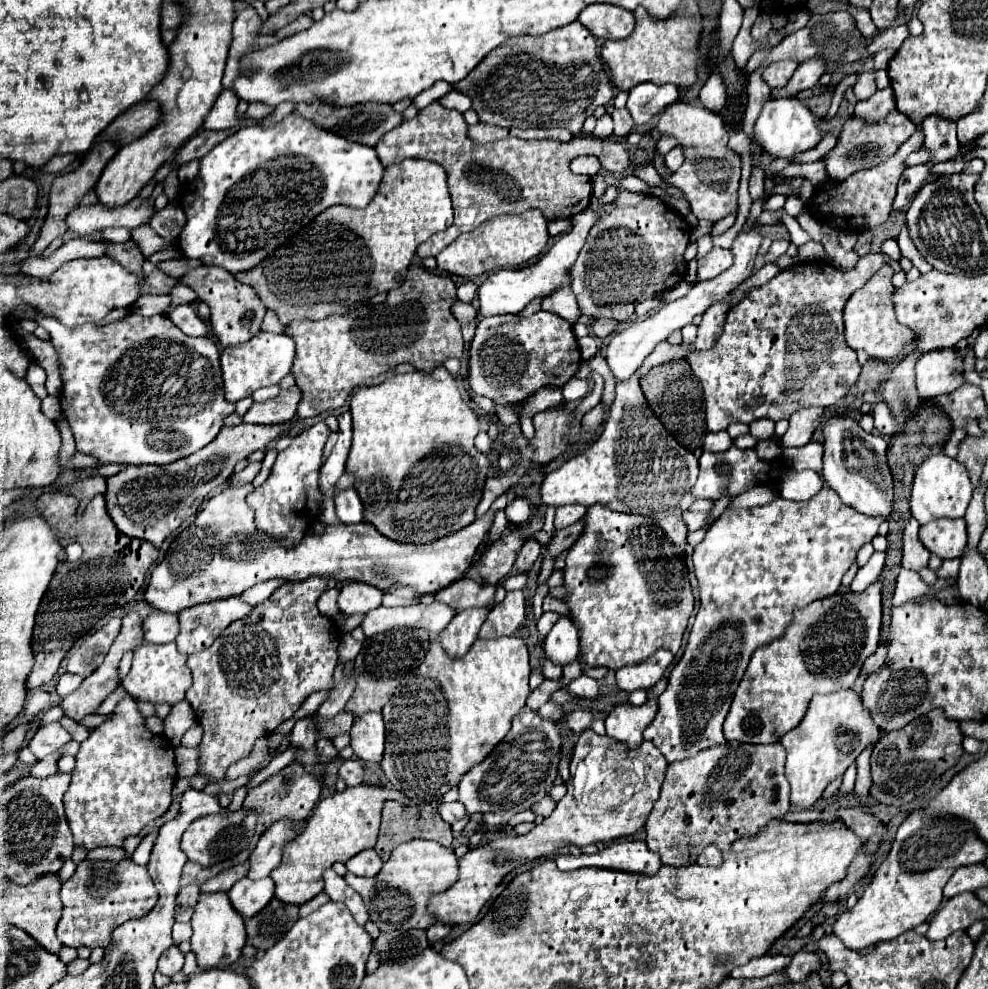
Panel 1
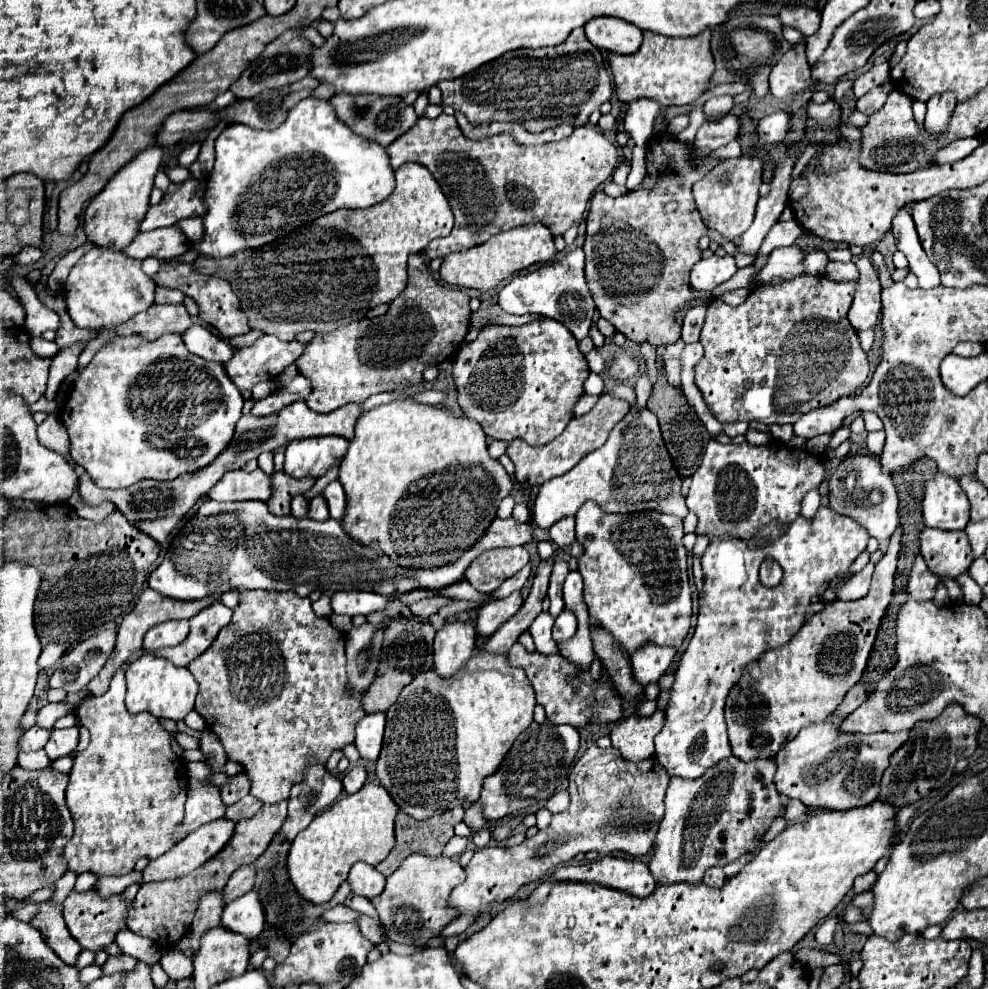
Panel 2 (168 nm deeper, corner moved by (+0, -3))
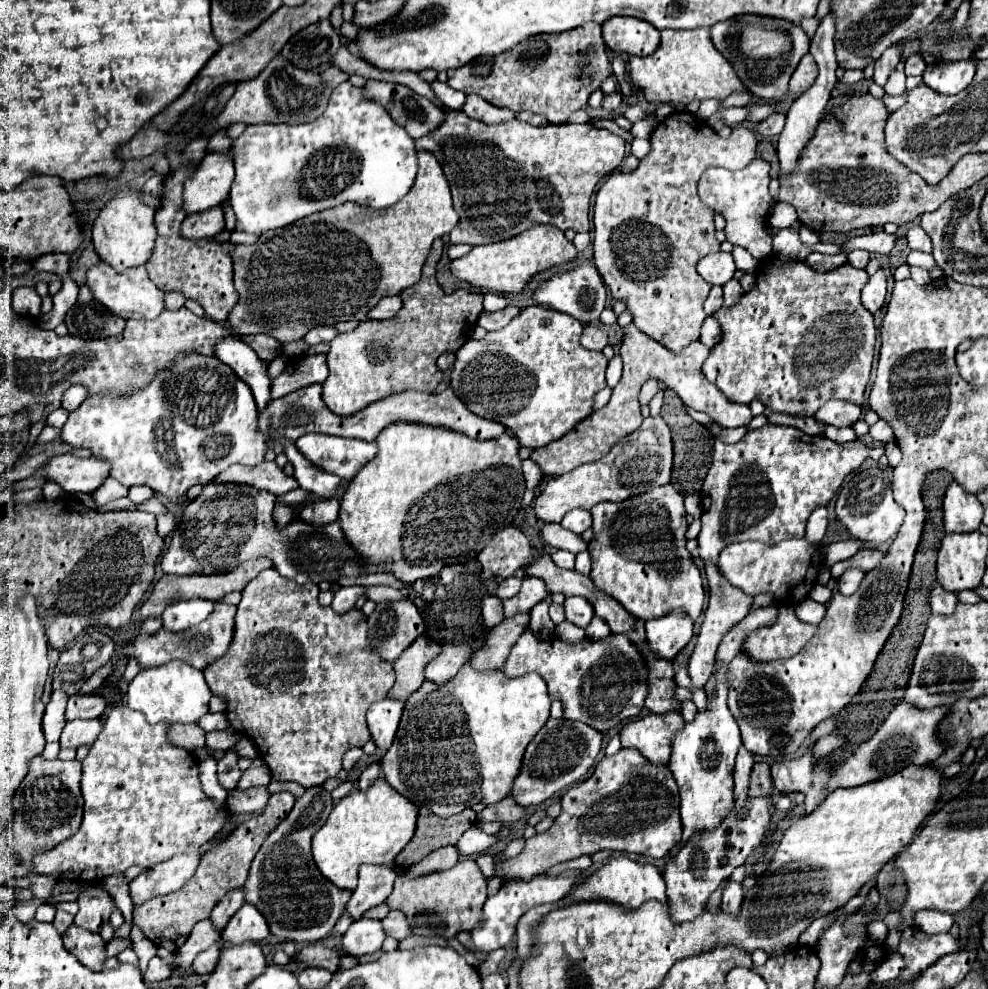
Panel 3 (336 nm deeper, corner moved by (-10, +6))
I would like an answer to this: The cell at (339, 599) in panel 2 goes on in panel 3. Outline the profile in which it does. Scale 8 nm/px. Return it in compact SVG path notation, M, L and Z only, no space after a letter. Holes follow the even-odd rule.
M340 587L334 595L332 609L338 613L348 613L362 595L364 595L364 587Z

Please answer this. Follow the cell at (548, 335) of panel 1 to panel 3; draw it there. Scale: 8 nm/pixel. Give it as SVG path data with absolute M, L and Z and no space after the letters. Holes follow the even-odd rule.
M528 307L504 329L488 333L482 341L468 339L456 351L450 387L474 415L508 427L522 447L544 447L584 421L594 411L594 395L606 387L604 373L608 359L600 351L584 349L580 345L580 333L582 323L574 317L546 307Z

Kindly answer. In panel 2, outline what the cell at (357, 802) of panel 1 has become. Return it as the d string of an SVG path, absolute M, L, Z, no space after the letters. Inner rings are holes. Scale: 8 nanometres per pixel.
M366 782L356 794L338 798L314 822L294 838L286 858L286 870L292 886L310 904L326 904L338 886L346 880L354 862L362 860L372 866L382 862L394 846L394 816L398 806L380 784Z

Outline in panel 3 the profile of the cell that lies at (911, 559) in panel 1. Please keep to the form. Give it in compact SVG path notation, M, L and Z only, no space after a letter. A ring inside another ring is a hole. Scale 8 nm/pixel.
M938 583L934 585L932 589L932 597L930 597L930 607L932 607L932 613L936 615L946 615L946 613L954 613L958 605L958 597L954 593L948 593L944 591Z

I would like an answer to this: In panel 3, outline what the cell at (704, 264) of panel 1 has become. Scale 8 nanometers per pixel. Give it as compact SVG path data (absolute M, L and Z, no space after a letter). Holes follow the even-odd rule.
M714 253L714 255L706 255L700 263L698 263L698 273L702 275L702 279L706 279L710 285L724 285L732 279L736 271L732 253Z

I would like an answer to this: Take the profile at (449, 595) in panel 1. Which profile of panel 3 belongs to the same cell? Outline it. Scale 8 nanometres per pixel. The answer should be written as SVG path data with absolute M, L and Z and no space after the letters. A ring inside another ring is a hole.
M374 585L374 587L368 587L368 593L366 593L368 599L372 599L374 603L382 603L382 601L394 601L394 599L406 599L404 593L400 593L398 589L394 587L386 587L386 585Z

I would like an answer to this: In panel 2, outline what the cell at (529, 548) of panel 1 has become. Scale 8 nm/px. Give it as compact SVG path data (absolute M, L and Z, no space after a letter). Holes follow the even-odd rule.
M526 564L518 574L514 574L512 578L508 578L508 580L494 592L494 596L496 596L496 598L506 598L506 596L510 596L512 592L522 590L522 586L526 584L526 580L528 580L528 576L530 576L530 570L532 570L532 566Z

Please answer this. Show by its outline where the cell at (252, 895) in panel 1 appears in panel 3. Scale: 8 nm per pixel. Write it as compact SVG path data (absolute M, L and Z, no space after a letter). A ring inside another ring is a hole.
M242 905L222 931L222 939L228 943L262 943L268 937L268 933L270 931L262 913L252 905Z

